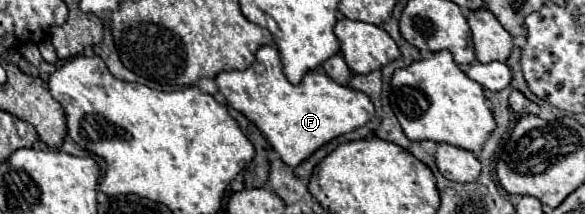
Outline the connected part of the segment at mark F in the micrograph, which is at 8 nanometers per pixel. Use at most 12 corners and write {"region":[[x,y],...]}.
{"region":[[274,45],[220,73],[228,105],[298,167],[366,125],[366,93],[322,69],[292,85]]}

